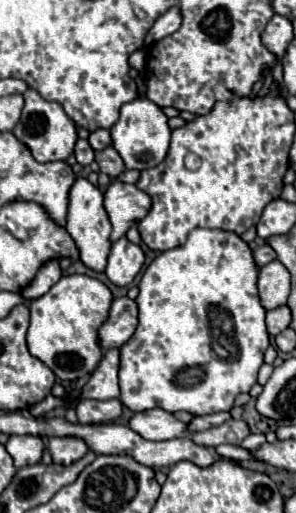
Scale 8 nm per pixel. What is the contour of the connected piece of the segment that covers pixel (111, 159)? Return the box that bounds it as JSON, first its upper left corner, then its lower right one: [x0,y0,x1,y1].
[94,146,126,178]

